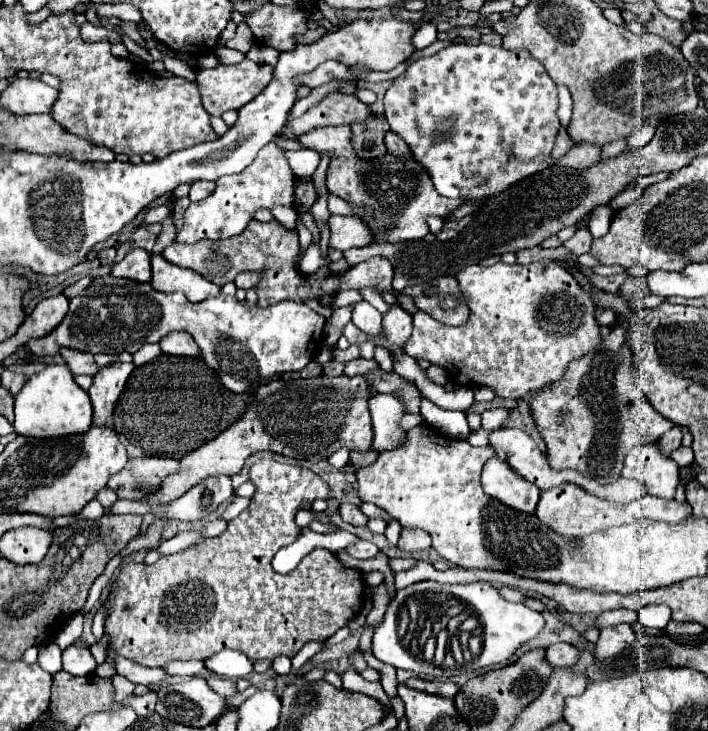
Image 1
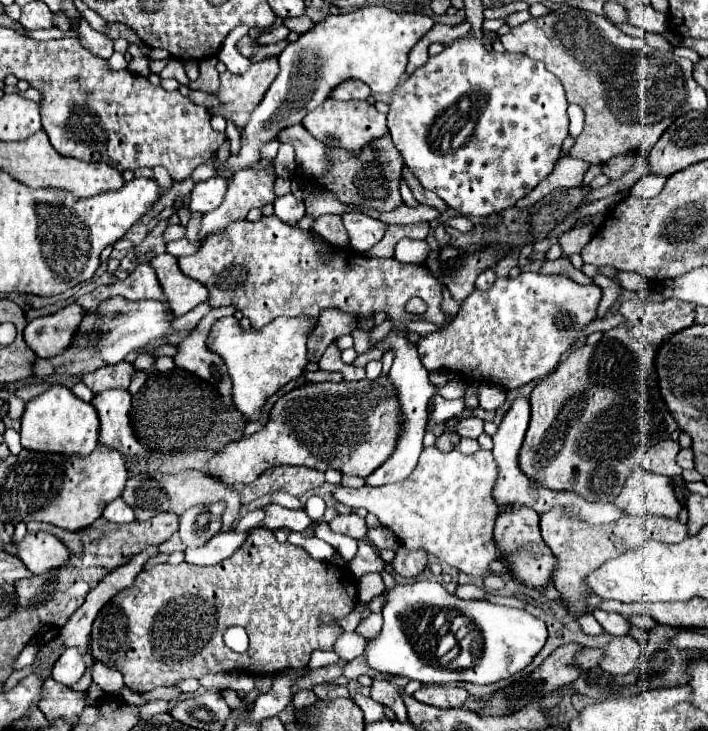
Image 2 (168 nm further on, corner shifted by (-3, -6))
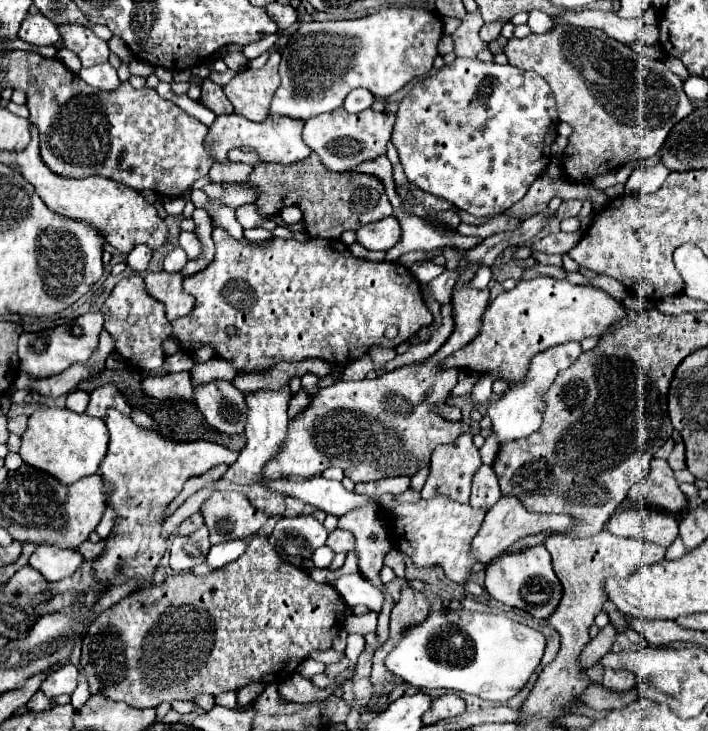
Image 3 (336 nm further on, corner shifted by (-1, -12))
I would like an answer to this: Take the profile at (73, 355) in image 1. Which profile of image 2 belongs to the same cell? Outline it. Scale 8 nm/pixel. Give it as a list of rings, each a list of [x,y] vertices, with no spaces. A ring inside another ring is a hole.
[[[118,362],[116,366],[104,366],[94,372],[84,372],[82,382],[94,392],[102,392],[108,388],[128,388],[130,376],[134,374],[134,366],[130,362]]]

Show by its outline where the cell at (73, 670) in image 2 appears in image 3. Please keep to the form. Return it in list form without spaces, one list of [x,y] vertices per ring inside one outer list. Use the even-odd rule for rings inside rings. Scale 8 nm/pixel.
[[[64,666],[60,670],[54,670],[40,686],[42,692],[46,692],[46,696],[56,698],[60,694],[72,694],[76,688],[76,678],[78,678],[78,668],[76,666]]]

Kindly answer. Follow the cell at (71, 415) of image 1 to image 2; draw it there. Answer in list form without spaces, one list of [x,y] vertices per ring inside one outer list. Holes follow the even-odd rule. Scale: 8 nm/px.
[[[52,384],[48,390],[26,402],[22,414],[22,446],[38,452],[58,452],[58,454],[78,454],[88,456],[98,444],[98,414],[90,402],[80,400],[70,388],[62,384]]]

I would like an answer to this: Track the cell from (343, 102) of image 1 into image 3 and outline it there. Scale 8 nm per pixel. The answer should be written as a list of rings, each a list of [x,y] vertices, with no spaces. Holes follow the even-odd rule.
[[[336,108],[332,112],[318,114],[306,120],[302,136],[304,136],[304,142],[320,156],[320,162],[328,170],[344,172],[362,162],[368,162],[386,154],[386,144],[390,140],[392,126],[394,126],[394,114],[374,112],[372,108],[360,114],[350,114],[344,108]]]

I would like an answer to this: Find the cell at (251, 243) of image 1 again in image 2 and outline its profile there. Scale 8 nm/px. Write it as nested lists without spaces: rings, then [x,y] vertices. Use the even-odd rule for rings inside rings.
[[[262,216],[258,222],[234,222],[224,238],[208,238],[196,254],[178,258],[178,266],[186,276],[210,290],[208,304],[212,308],[234,304],[236,310],[250,318],[256,330],[276,316],[308,314],[316,320],[320,310],[328,306],[354,316],[384,310],[394,322],[392,330],[400,332],[406,332],[402,324],[408,320],[446,324],[446,316],[440,310],[444,286],[426,266],[404,264],[396,258],[368,258],[342,248],[326,252],[306,230],[290,228],[278,216]],[[412,296],[426,302],[428,308],[422,316],[406,312],[406,302]]]

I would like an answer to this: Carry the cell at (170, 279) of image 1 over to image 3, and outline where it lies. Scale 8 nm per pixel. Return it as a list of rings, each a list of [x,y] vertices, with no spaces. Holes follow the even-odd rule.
[[[150,272],[144,278],[144,288],[146,292],[156,298],[158,302],[164,304],[166,308],[166,318],[172,322],[176,318],[186,316],[192,306],[194,298],[184,292],[182,288],[182,274],[168,274],[168,272]]]

